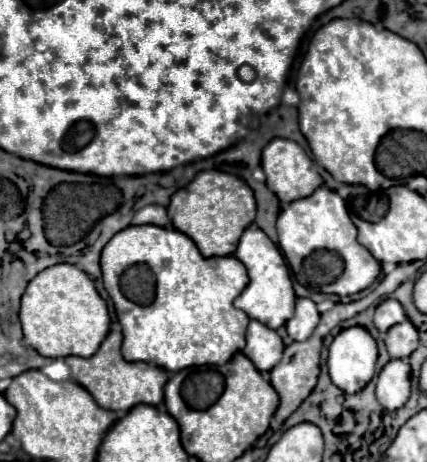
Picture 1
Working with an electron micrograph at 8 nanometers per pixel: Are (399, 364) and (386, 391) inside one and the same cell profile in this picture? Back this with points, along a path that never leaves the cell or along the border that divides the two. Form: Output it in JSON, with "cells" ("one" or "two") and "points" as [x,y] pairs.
{"cells":"one","points":[[398,380]]}

